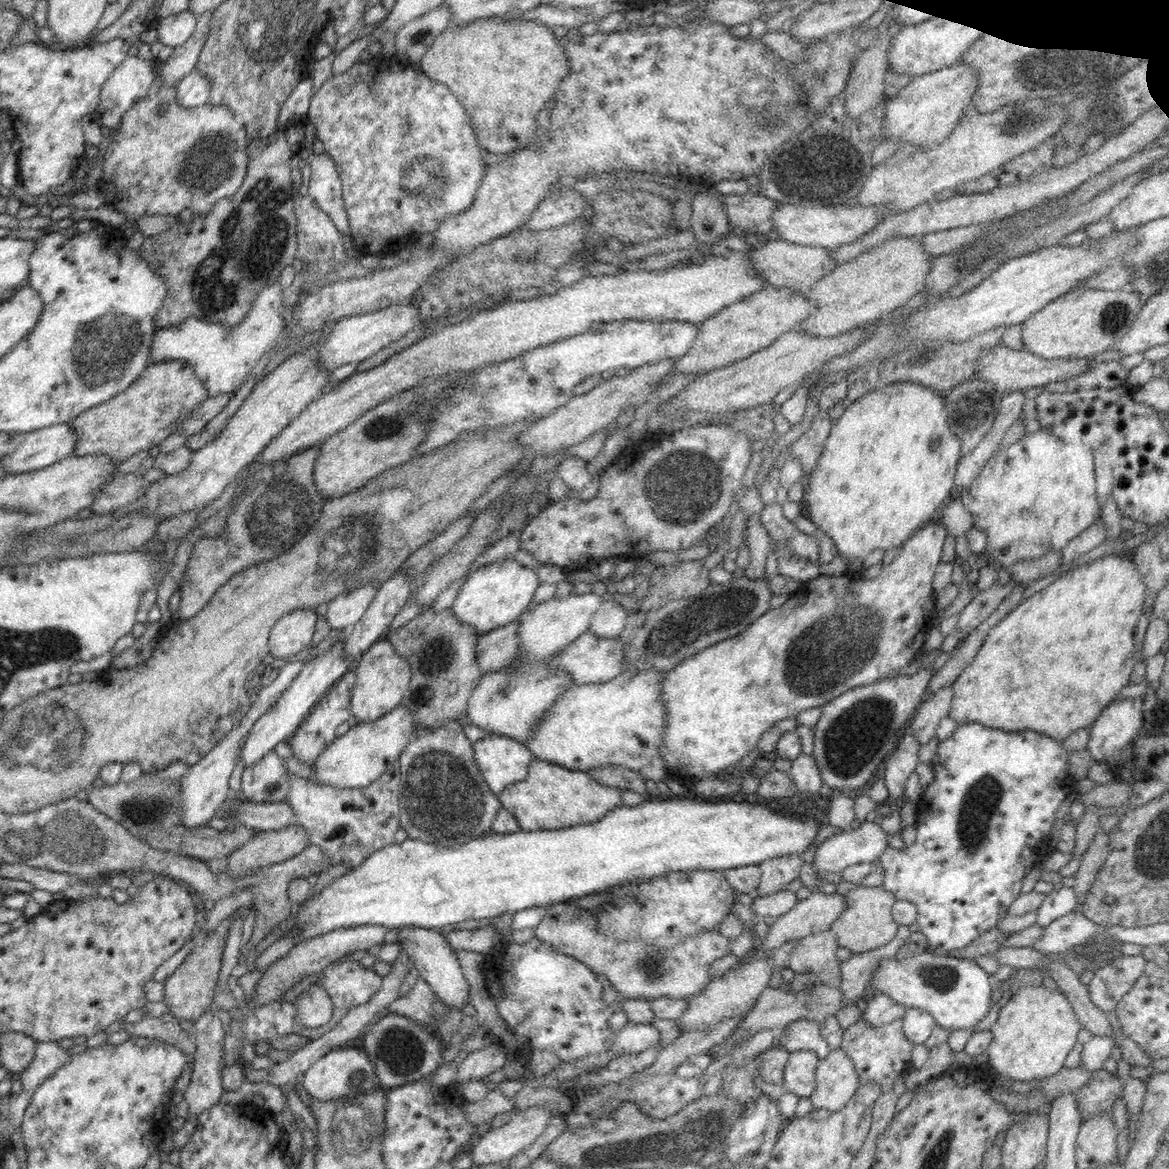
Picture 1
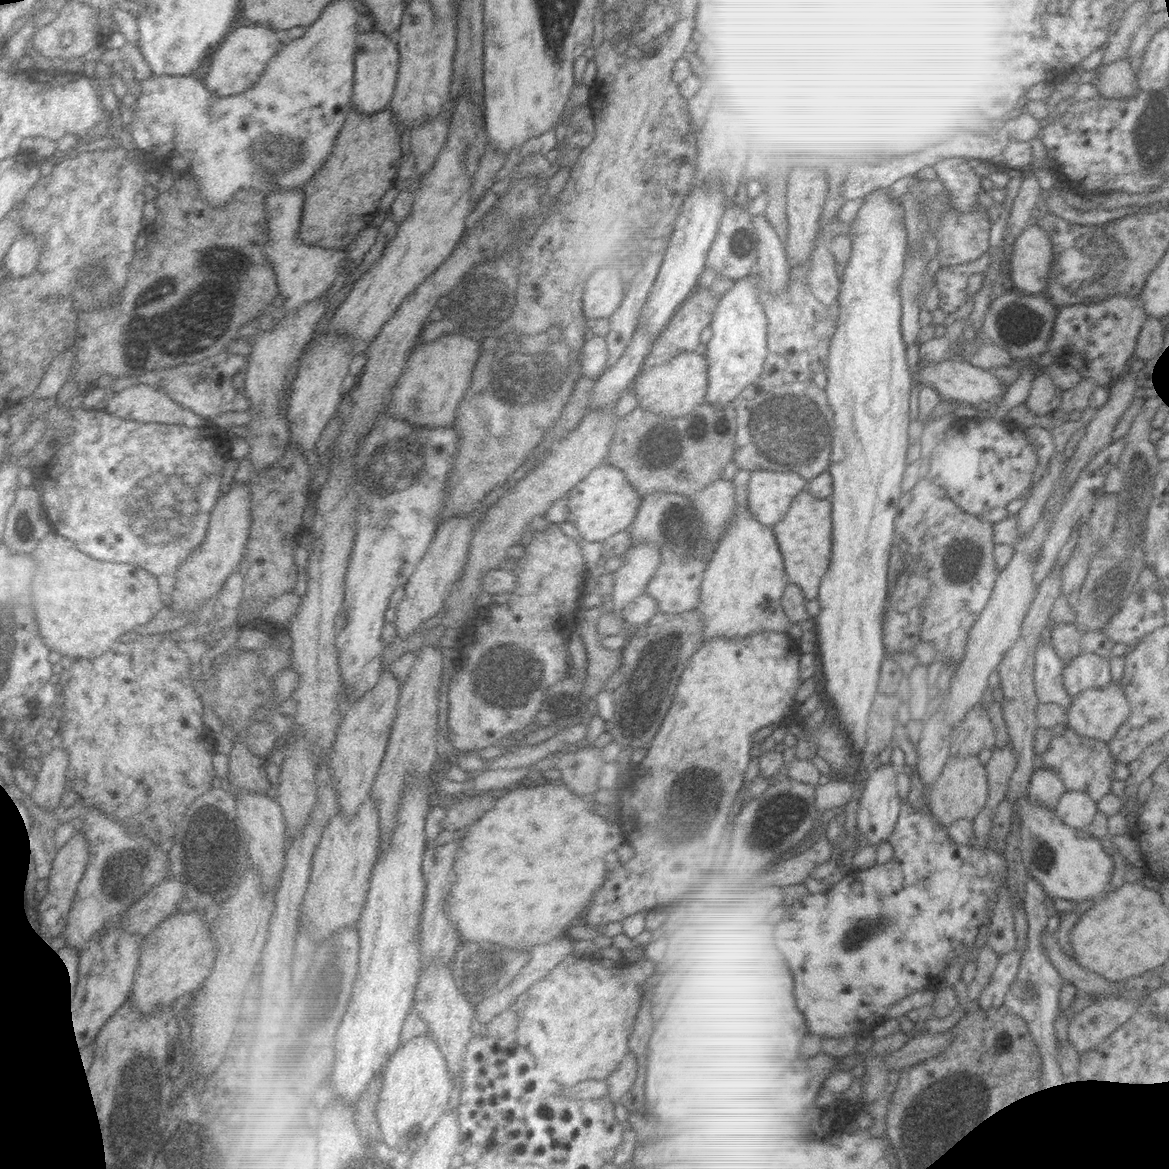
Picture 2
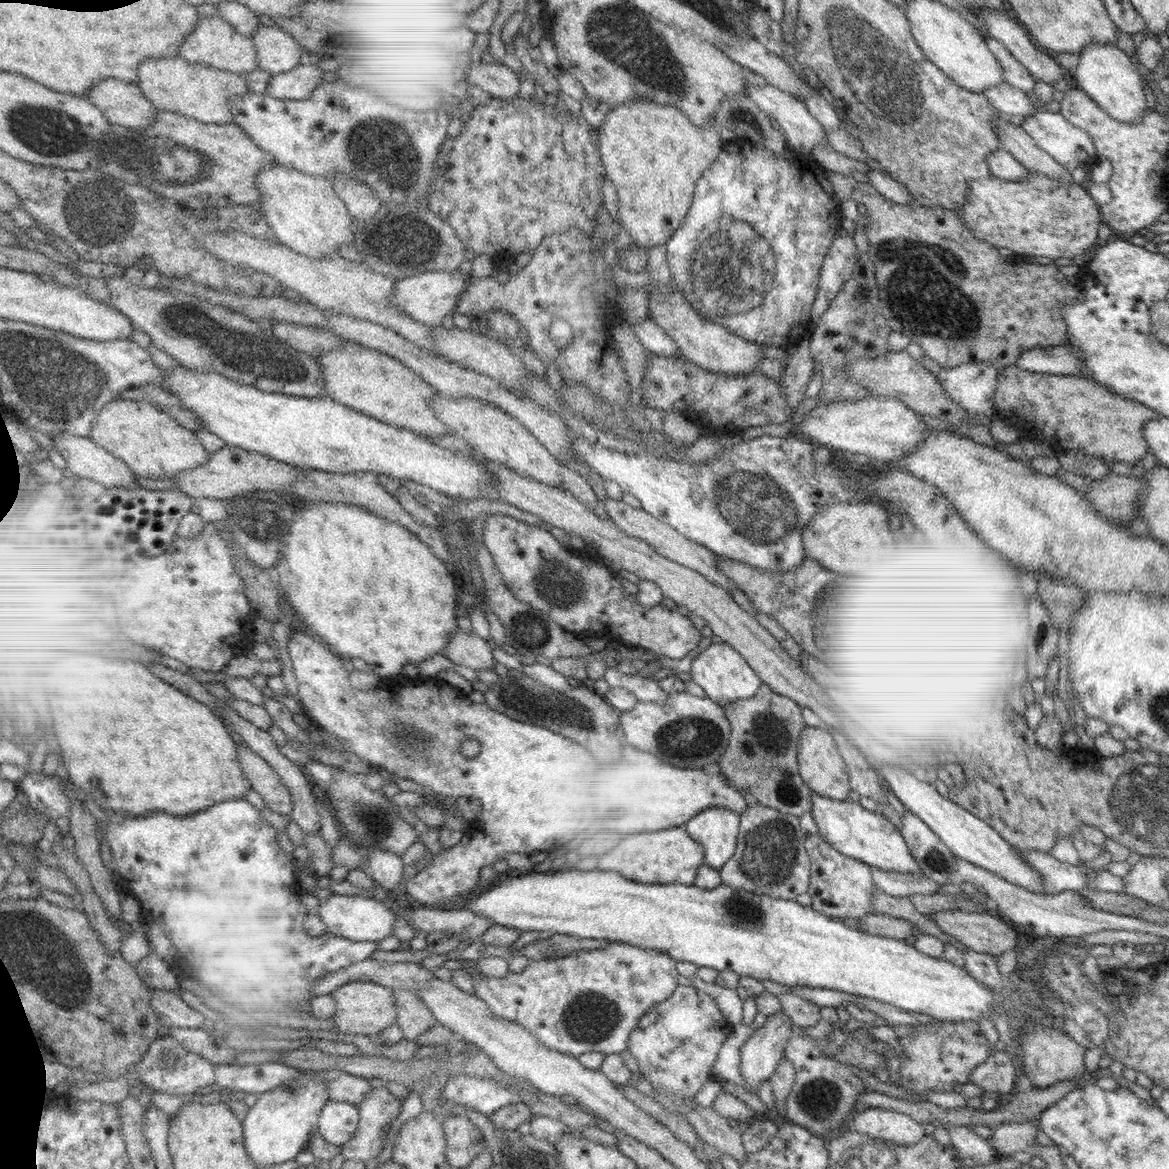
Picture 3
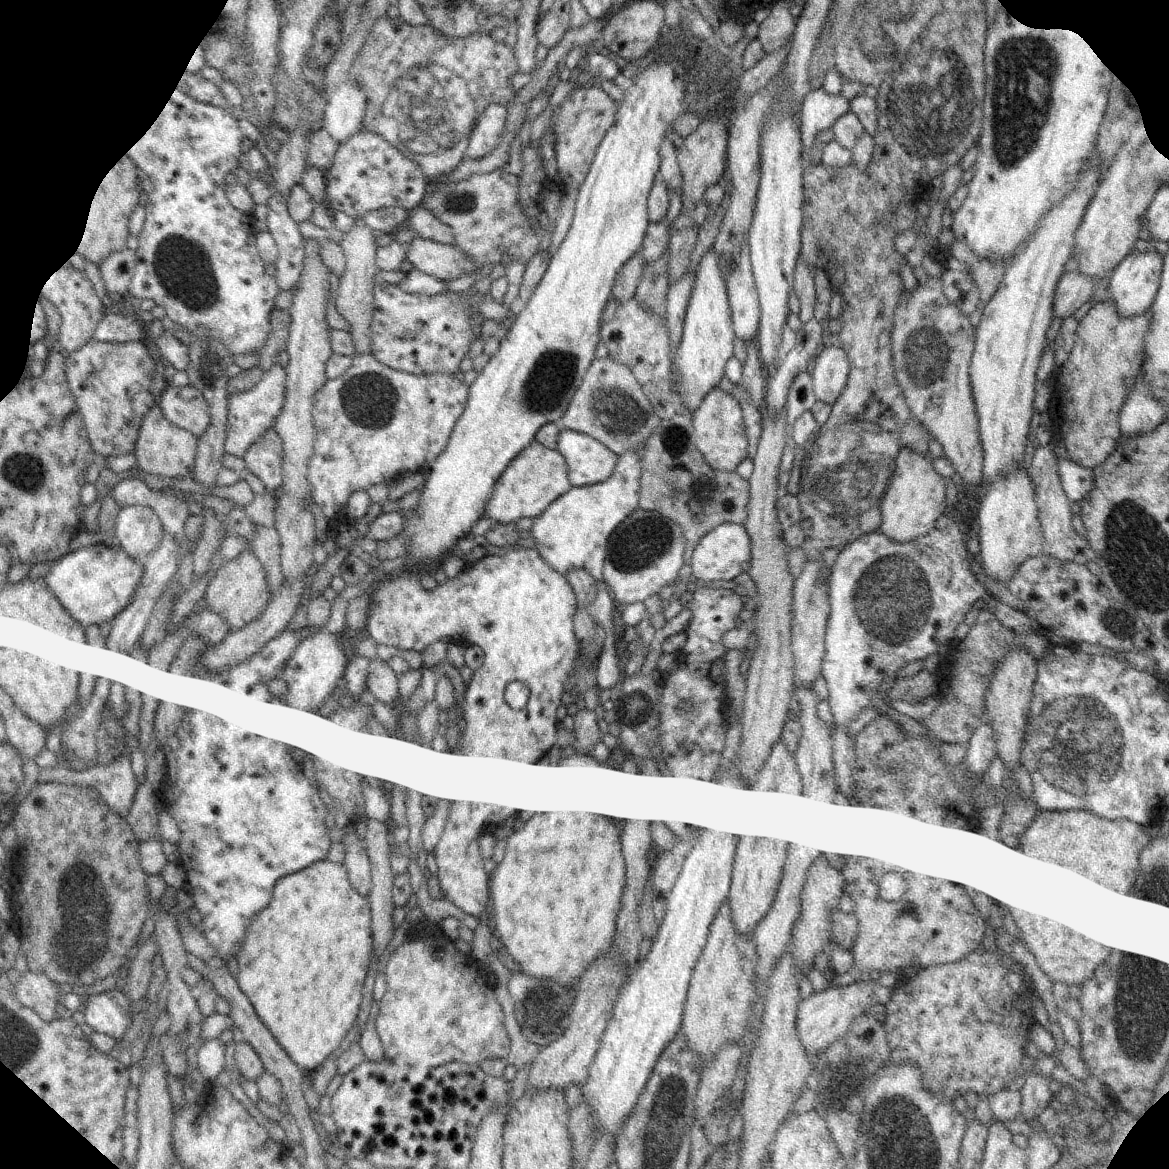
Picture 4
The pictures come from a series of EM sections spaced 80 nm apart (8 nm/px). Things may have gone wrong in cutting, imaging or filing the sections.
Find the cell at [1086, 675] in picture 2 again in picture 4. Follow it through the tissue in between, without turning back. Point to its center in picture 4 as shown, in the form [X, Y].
[185, 406]

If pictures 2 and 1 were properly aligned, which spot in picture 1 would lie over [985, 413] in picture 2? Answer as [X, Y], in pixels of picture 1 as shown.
[492, 999]

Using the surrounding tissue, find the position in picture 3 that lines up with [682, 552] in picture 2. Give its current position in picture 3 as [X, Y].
[675, 739]

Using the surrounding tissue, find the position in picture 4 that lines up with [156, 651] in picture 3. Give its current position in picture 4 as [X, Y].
[379, 998]

